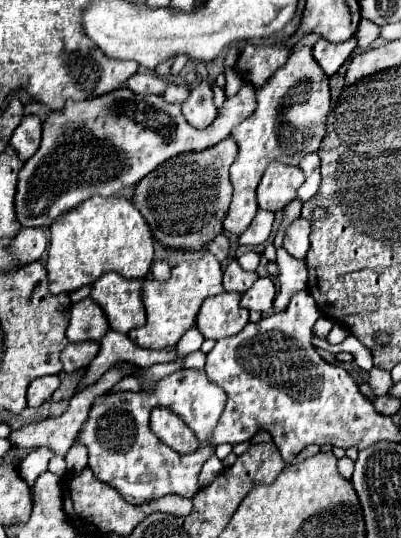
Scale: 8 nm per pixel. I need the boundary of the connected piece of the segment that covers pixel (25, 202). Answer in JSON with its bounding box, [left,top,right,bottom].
[17,85,255,227]

